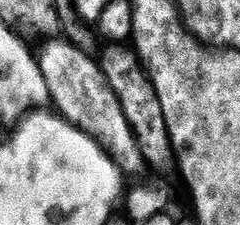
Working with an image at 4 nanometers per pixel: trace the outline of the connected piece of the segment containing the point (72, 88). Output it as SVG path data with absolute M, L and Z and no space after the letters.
M58 38L49 39L52 41L43 48L40 56L38 54L41 81L47 97L49 94L55 105L52 106L63 119L99 140L123 173L130 174L145 167L146 162L134 132L128 126L115 92L107 87L97 61L92 56L90 58L85 49L76 47L68 40L54 39Z

